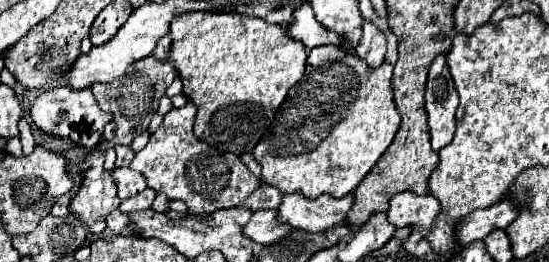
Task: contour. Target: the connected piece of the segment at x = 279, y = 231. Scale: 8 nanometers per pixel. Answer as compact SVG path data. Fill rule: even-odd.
M270 209L254 213L254 217L246 225L246 235L252 241L262 243L262 245L278 243L288 233L292 233L292 227L288 227L282 221L278 221L276 219L276 211L270 211Z

